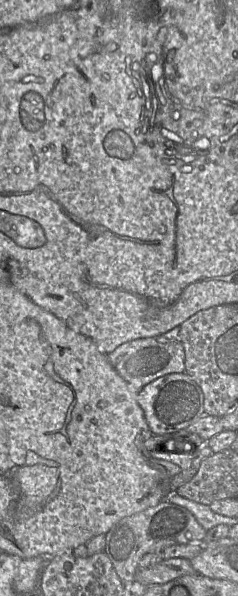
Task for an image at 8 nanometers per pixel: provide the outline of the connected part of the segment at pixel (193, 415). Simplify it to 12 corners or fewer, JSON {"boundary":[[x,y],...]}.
{"boundary":[[185,372],[138,392],[153,435],[206,415],[202,390]]}

